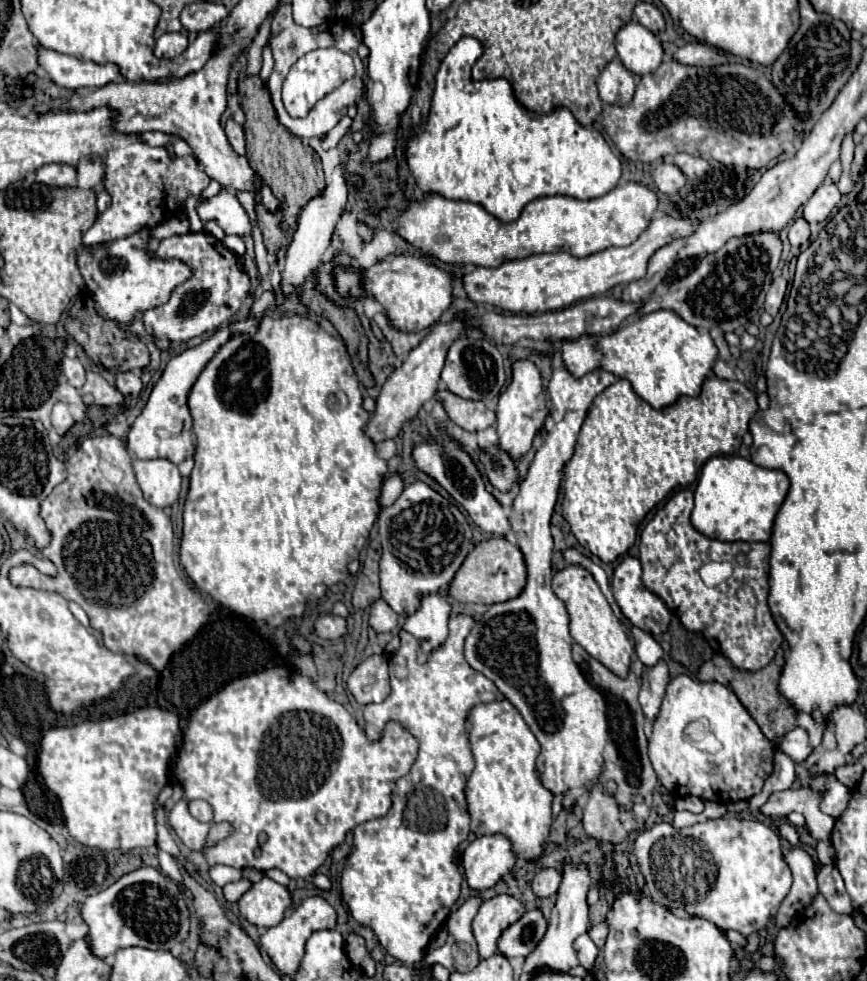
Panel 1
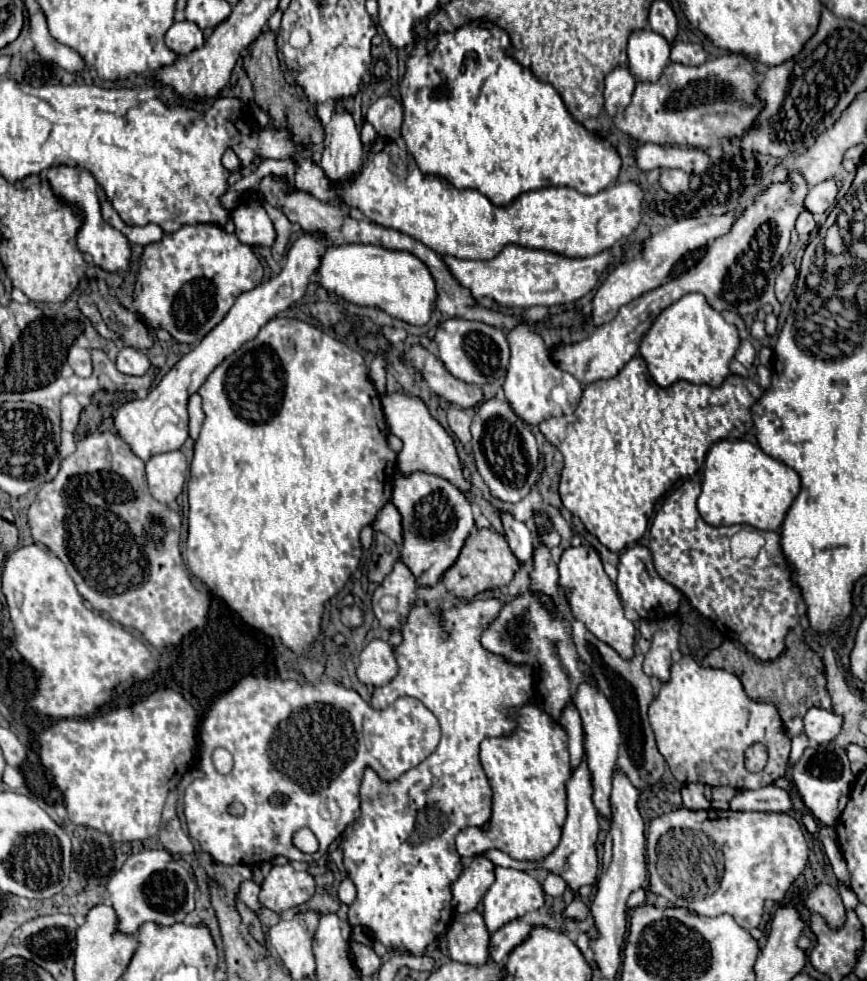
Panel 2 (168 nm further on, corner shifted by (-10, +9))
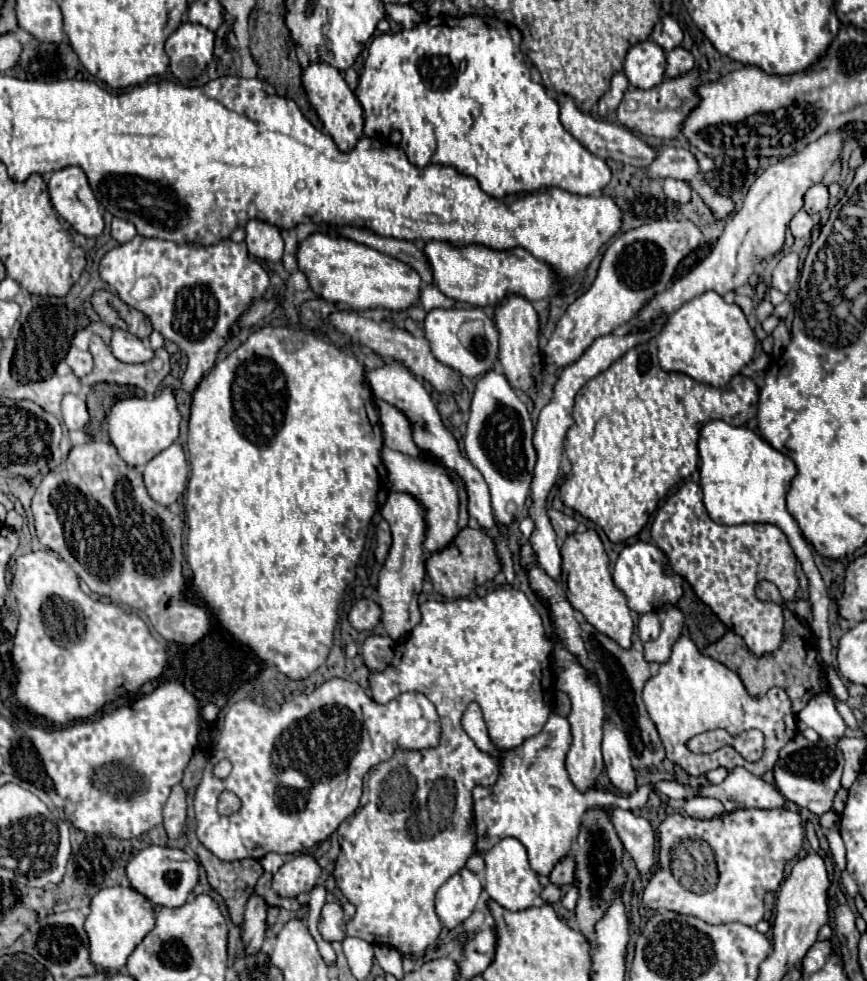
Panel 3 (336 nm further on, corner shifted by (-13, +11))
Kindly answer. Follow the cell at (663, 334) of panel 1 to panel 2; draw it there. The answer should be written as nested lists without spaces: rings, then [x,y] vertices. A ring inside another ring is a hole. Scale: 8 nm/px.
[[[689,293],[657,315],[639,343],[639,355],[645,359],[649,375],[659,387],[671,387],[677,381],[719,387],[729,373],[729,361],[737,347],[739,333],[735,325],[711,309],[701,293]]]

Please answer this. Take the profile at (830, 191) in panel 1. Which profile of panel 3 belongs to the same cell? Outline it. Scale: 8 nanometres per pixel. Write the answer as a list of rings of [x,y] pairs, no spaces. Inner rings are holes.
[[[822,183],[812,185],[804,195],[804,211],[808,215],[816,215],[826,207],[828,207],[828,189]]]

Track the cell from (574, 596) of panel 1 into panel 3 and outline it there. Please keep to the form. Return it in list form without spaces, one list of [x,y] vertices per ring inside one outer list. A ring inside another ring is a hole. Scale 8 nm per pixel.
[[[586,529],[584,533],[570,533],[562,545],[562,569],[568,571],[566,575],[566,599],[572,603],[574,609],[582,611],[586,621],[594,625],[600,633],[608,635],[614,639],[620,647],[628,649],[632,631],[634,631],[634,621],[630,617],[630,609],[626,605],[626,597],[620,589],[616,589],[610,569],[608,569],[608,555],[594,529]]]

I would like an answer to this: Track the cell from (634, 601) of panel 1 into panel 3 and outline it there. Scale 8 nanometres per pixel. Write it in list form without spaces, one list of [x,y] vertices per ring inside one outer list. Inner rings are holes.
[[[636,541],[634,545],[626,545],[618,555],[614,565],[614,585],[626,595],[628,607],[638,615],[658,611],[666,603],[676,603],[682,597],[682,577],[678,573],[666,573],[668,559],[662,549],[652,543]]]

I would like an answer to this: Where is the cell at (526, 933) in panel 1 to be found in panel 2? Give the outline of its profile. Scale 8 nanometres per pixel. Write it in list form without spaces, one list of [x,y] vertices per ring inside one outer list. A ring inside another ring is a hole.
[[[515,919],[513,923],[507,923],[499,931],[495,931],[491,935],[491,959],[497,963],[505,961],[505,957],[509,957],[509,953],[529,937],[529,931],[533,927],[535,925],[527,921]]]

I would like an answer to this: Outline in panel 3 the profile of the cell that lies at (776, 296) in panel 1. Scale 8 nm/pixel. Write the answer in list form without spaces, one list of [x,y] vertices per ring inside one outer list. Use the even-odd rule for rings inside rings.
[[[786,253],[780,259],[780,263],[776,265],[776,269],[772,273],[772,287],[774,289],[778,289],[782,293],[788,293],[794,287],[796,279],[798,279],[798,273],[800,273],[798,261],[800,261],[798,253]]]

